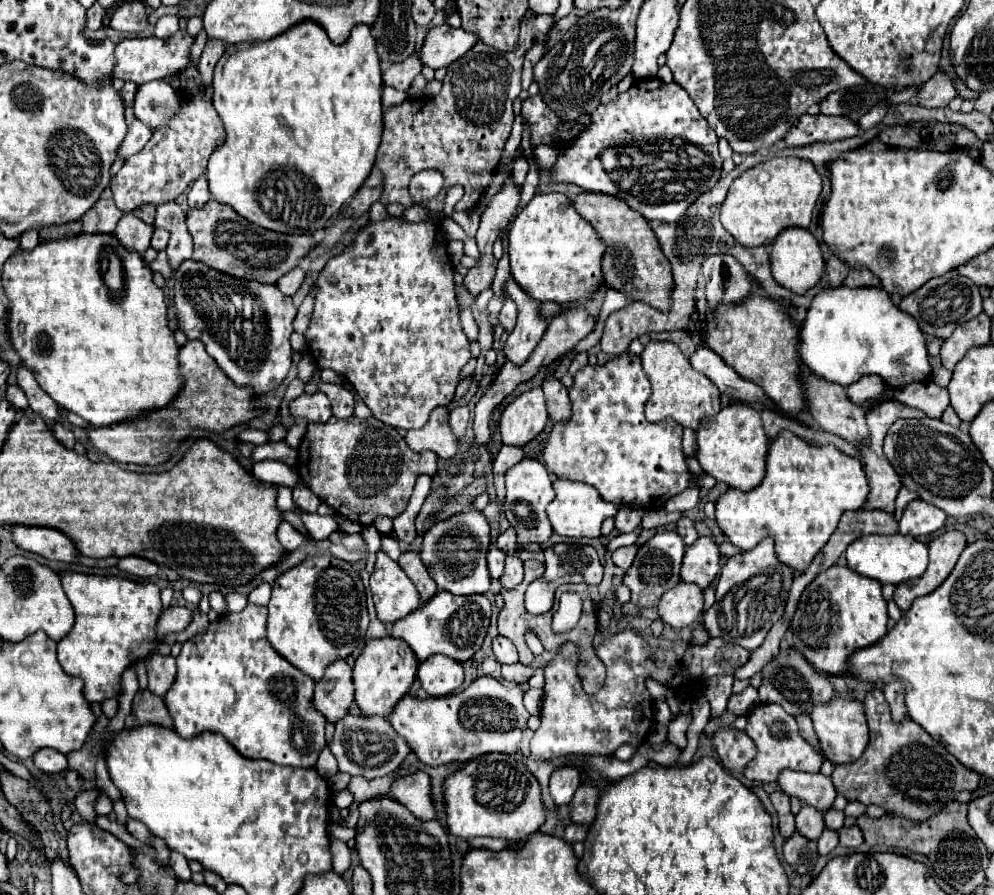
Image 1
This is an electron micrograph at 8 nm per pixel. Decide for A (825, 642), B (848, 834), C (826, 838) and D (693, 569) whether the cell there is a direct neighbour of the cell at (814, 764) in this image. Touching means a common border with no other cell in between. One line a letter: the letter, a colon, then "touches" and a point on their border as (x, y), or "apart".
A: apart
B: apart
C: apart
D: apart

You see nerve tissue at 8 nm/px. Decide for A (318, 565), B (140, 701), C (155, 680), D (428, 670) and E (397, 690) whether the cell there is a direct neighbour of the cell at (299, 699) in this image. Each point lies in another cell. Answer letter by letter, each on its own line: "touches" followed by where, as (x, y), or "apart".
A: touches (282, 655)
B: touches (169, 712)
C: touches (174, 679)
D: apart
E: apart

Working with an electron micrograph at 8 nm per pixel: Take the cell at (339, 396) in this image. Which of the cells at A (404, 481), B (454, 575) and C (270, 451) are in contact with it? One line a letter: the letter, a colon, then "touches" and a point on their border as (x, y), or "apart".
A: touches (341, 417)
B: apart
C: apart

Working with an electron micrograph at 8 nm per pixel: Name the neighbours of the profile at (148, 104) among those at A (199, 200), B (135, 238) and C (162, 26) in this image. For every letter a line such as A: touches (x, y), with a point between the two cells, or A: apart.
A: apart
B: apart
C: apart

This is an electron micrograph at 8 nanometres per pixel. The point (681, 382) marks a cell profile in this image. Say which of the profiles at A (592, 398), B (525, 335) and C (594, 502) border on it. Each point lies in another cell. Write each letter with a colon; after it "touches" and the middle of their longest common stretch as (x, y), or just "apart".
A: touches (649, 399)
B: apart
C: apart

